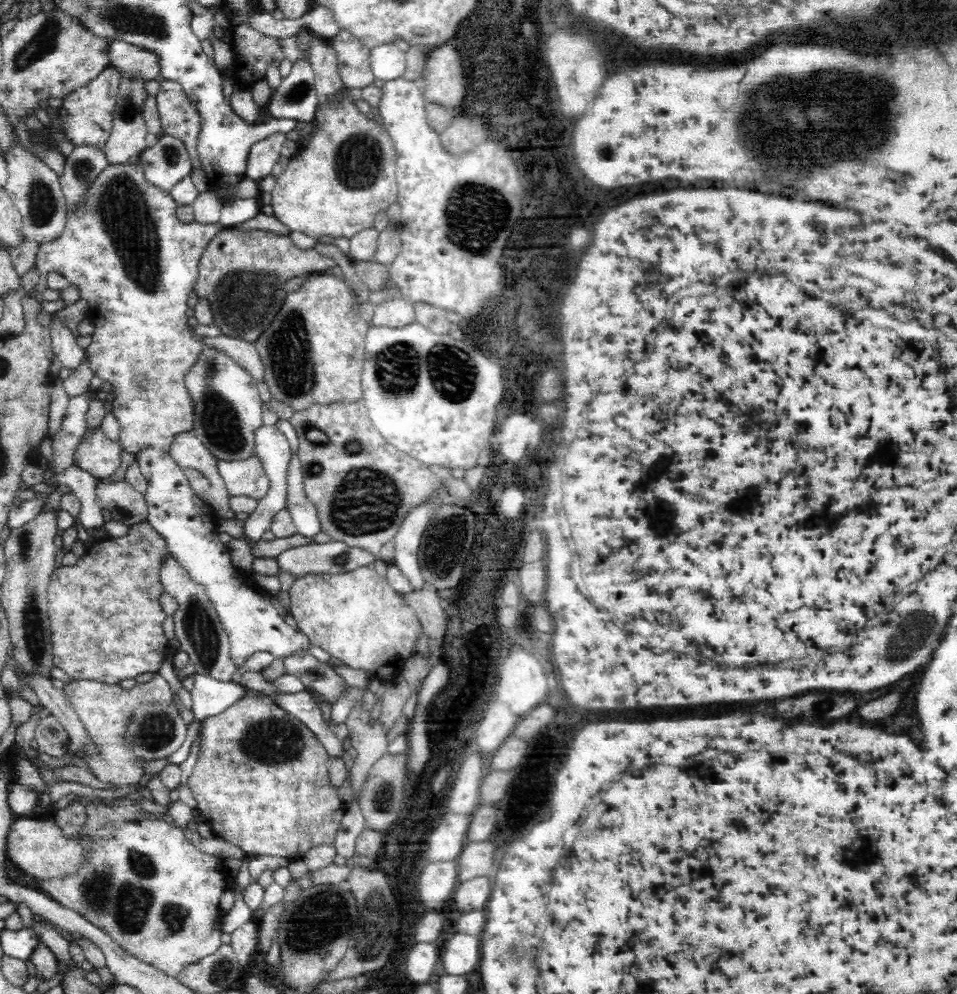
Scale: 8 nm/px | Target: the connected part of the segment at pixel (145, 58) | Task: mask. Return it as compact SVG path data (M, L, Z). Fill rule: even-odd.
M110 41L111 67L120 72L122 78L155 80L160 76L161 60L154 51L124 41Z

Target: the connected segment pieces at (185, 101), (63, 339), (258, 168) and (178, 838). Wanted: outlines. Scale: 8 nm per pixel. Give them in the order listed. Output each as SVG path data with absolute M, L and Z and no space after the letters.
M172 80L160 82L160 90L155 96L163 134L182 140L192 162L192 182L199 193L210 190L209 180L202 170L197 140L201 130L198 110L192 105L182 86Z
M51 314L50 338L52 338L53 354L58 356L63 369L76 371L82 364L85 350L78 347L76 339L68 326L56 314Z
M272 134L265 140L256 142L248 152L245 176L258 182L268 176L272 172L274 164L278 162L282 145L286 140L284 134Z
M145 819L141 821L130 822L114 822L109 825L98 826L95 833L90 834L87 841L82 842L82 862L78 866L78 870L72 876L66 878L50 878L42 881L42 890L46 890L46 895L59 902L62 906L76 911L84 919L88 920L96 927L108 933L120 947L130 956L136 957L138 960L150 964L159 972L167 974L170 977L176 977L182 969L188 965L194 964L206 955L214 954L215 950L222 944L220 935L221 927L221 909L219 907L220 896L225 890L225 880L228 876L226 873L224 861L220 857L210 855L195 847L193 842L188 841L184 837L184 833L179 827L164 821L163 819Z

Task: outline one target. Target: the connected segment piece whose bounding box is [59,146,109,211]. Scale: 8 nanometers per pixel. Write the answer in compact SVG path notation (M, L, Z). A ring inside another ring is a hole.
M78 146L65 160L62 175L59 177L61 191L69 211L77 211L81 196L108 166L106 153L94 146Z

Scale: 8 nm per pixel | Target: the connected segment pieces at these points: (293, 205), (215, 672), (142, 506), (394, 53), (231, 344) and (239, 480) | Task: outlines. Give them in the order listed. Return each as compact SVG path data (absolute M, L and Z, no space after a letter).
M290 35L285 39L279 39L277 45L283 56L291 63L297 61L310 63L314 71L318 106L316 106L313 120L318 125L318 130L314 132L308 146L294 153L286 170L277 176L276 184L271 191L274 218L284 226L288 226L291 231L301 232L316 240L320 236L332 236L335 239L352 238L361 230L372 228L377 215L385 212L397 201L398 187L395 170L398 153L394 149L394 142L383 125L368 119L366 115L358 111L352 95L342 98L336 106L331 104L337 94L344 93L348 87L343 84L339 74L336 53L330 41L314 35L309 46L302 47L296 35Z
M167 555L163 561L162 582L165 586L166 594L172 596L178 603L178 608L173 612L176 638L180 641L180 650L188 654L189 662L195 666L195 672L212 676L219 681L230 682L232 674L236 672L236 665L230 658L230 638L222 627L217 610L212 606L212 602L208 599L204 587L192 582L188 577L188 572L176 563L176 559L172 555Z
M98 478L96 496L98 503L106 508L111 518L133 527L147 520L147 502L145 496L132 488L124 478L112 482L109 478Z
M382 43L372 47L369 54L369 62L374 77L385 83L402 77L406 68L405 52L399 49L398 44Z
M224 334L216 337L206 337L204 343L227 354L234 363L248 372L257 383L263 381L265 375L264 364L259 357L255 343Z
M255 454L248 460L218 460L217 465L230 496L250 496L258 502L267 493L269 478Z

